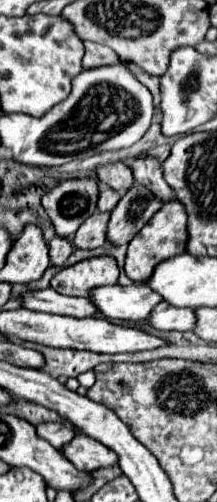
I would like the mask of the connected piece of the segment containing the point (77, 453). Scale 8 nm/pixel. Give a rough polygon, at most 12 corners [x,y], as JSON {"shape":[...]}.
{"shape":[[77,434],[61,452],[85,472],[119,464],[113,450]]}

